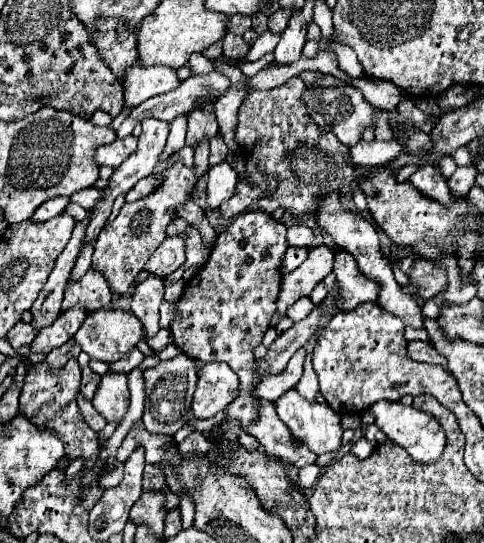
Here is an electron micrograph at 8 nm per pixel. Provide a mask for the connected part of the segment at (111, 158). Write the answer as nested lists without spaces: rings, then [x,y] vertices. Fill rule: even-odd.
[[[128,136],[124,140],[114,140],[112,144],[102,146],[100,150],[96,150],[96,162],[100,166],[118,168],[134,152],[136,152],[136,138]]]

